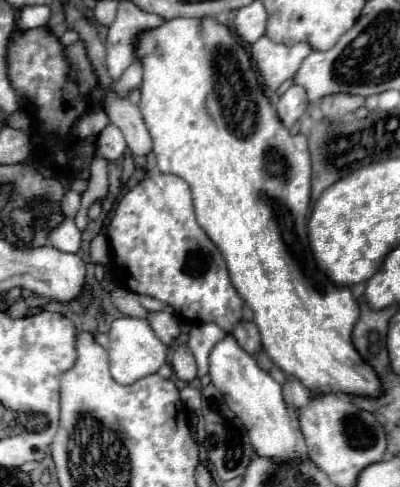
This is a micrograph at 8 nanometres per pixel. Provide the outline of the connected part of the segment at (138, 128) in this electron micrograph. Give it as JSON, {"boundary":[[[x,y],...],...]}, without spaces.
{"boundary":[[[107,91],[105,99],[105,111],[109,115],[109,121],[121,129],[125,135],[129,153],[133,157],[143,157],[153,151],[151,135],[145,127],[143,115],[137,105],[133,105],[129,99],[119,99],[111,91]]]}

